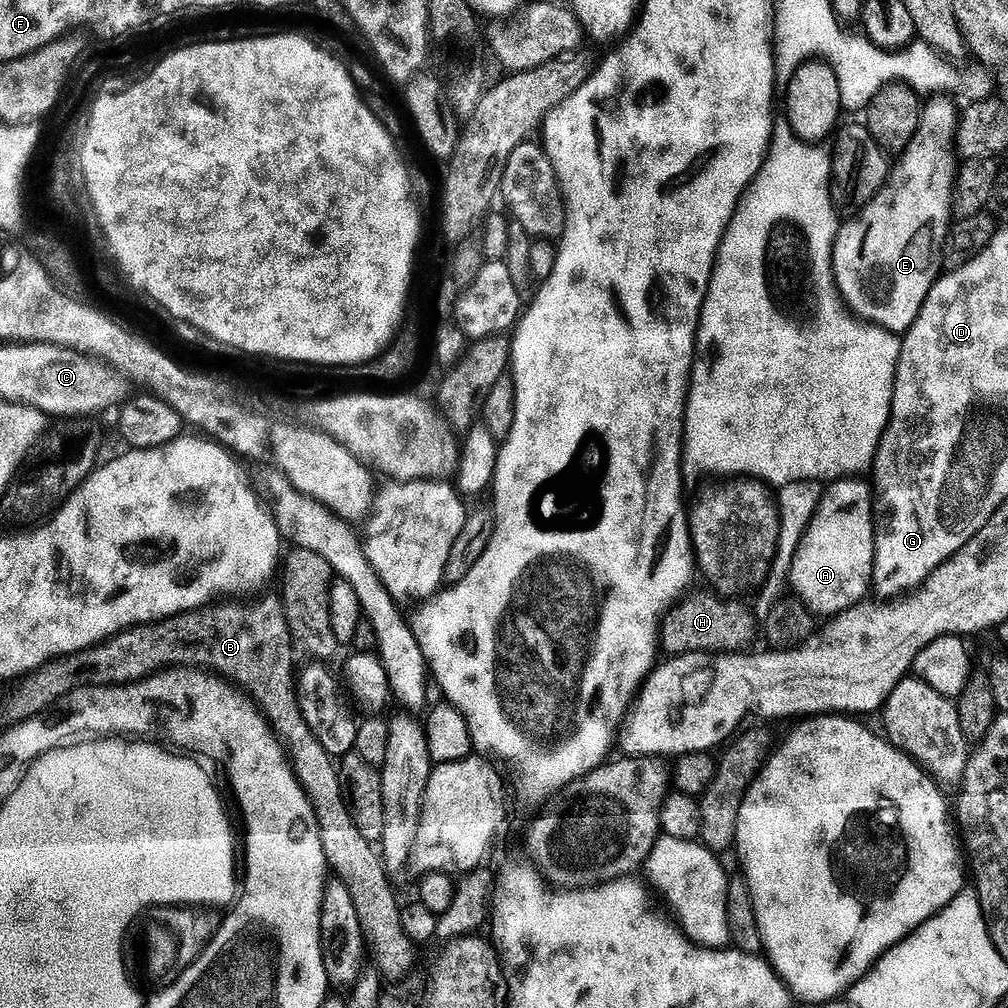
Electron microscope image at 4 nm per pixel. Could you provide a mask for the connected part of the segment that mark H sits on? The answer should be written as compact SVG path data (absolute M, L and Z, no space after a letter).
M689 591L687 595L676 601L667 612L663 613L660 625L659 647L668 651L669 657L685 656L695 652L711 652L713 654L740 654L756 636L756 616L744 604L735 604L732 600L723 600L720 596L711 596L708 592Z

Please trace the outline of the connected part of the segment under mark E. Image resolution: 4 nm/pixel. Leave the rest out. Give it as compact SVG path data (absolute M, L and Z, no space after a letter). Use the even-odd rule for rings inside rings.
M940 104L937 108L927 107L923 113L923 122L917 132L917 136L906 151L908 157L908 177L904 180L900 192L896 192L892 196L892 200L888 200L885 204L881 202L873 202L860 212L860 220L852 220L841 227L840 233L836 235L836 249L832 252L832 272L836 276L836 288L840 292L844 303L848 305L851 315L859 318L861 321L867 322L869 325L884 329L885 332L893 334L907 334L915 326L916 320L920 317L920 312L924 309L924 304L928 300L928 296L932 292L932 287L942 275L940 267L944 264L944 247L948 244L948 227L954 224L954 189L956 186L956 177L958 175L958 156L953 148L954 125L958 120L957 109L954 110L948 104Z

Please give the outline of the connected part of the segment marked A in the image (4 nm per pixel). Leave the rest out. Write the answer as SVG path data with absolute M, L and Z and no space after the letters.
M845 478L831 481L825 487L824 497L814 514L814 518L808 527L808 533L804 535L804 541L800 544L800 551L796 553L794 569L796 577L792 584L797 588L799 595L809 605L821 608L824 612L839 614L855 604L861 603L864 596L874 584L876 571L876 554L878 551L878 536L876 540L876 504L872 501L872 488L864 478Z

